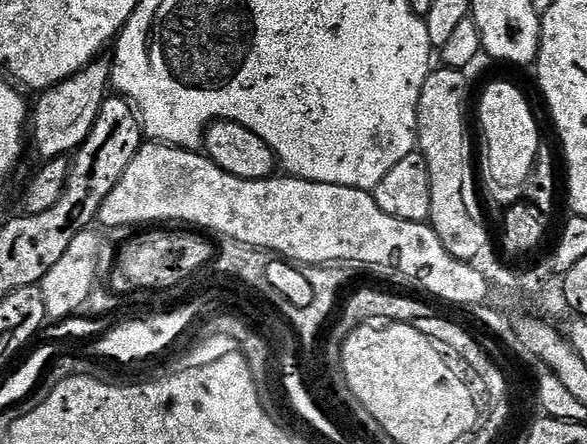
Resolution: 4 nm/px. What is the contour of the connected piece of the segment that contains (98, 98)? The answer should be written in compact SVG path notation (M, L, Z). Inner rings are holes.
M102 56L97 59L97 61L92 62L91 64L87 64L83 69L81 69L79 72L75 72L75 76L71 76L67 80L63 80L58 84L58 86L53 86L50 90L44 91L40 95L41 98L35 105L32 107L31 110L31 146L34 146L35 149L38 150L39 153L42 154L42 159L48 160L51 158L60 158L62 156L69 156L72 155L76 150L78 150L81 145L83 144L83 140L87 140L87 136L91 132L91 128L95 124L95 120L99 116L99 108L101 105L105 103L107 95L110 93L111 90L111 62L108 57Z

